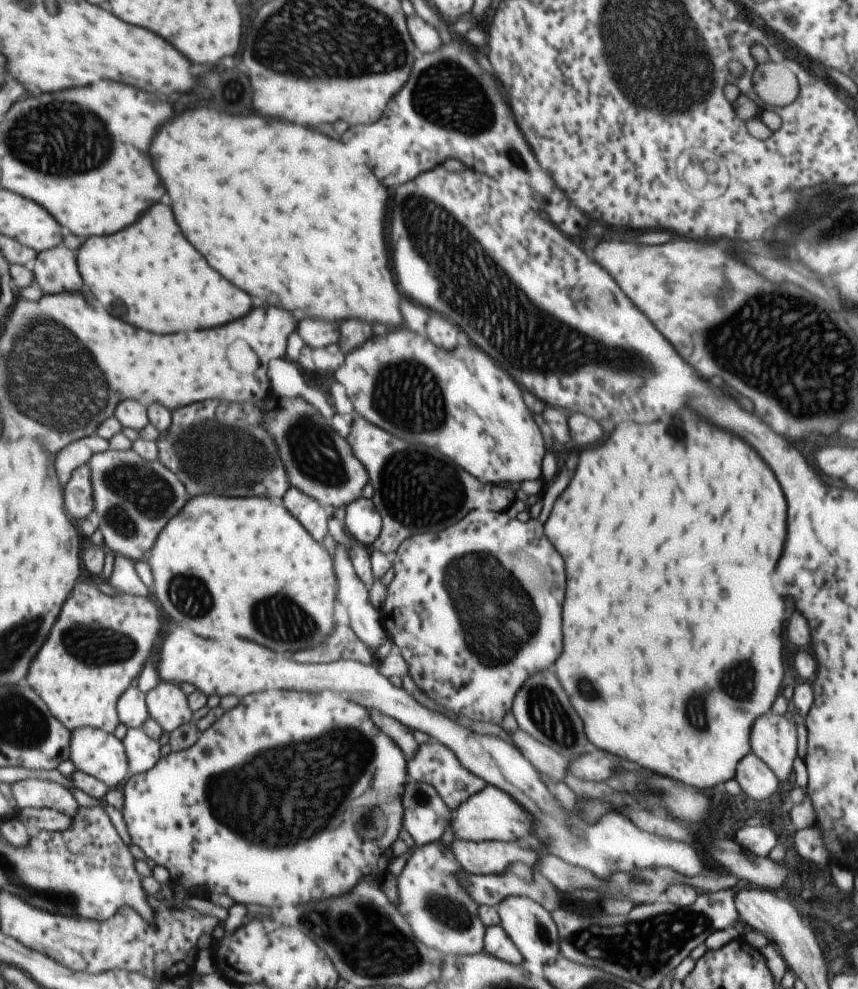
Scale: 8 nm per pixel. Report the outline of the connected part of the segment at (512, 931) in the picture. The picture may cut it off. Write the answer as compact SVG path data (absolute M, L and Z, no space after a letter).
M527 895L507 896L497 904L496 912L501 930L507 934L509 942L521 954L522 965L531 971L539 972L543 964L553 964L559 956L561 945L558 942L557 928L551 920L551 913L539 902L531 900Z

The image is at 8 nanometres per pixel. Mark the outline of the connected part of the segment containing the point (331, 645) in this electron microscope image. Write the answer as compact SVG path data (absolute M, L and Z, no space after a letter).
M338 625L335 632L323 642L321 646L315 646L311 650L301 650L295 654L295 662L305 663L330 663L333 661L357 661L359 664L369 665L372 652L359 640L359 635L353 632L350 625Z

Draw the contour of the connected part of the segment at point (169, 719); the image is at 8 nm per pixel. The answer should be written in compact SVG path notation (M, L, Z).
M160 681L147 695L151 717L155 718L165 734L189 724L193 719L189 695L177 683Z

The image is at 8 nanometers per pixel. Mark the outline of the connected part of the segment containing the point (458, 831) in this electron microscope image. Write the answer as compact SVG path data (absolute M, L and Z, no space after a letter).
M487 784L479 794L473 794L459 804L459 808L453 811L449 828L456 839L471 842L507 842L513 846L520 839L531 839L531 818L527 812L502 790Z

